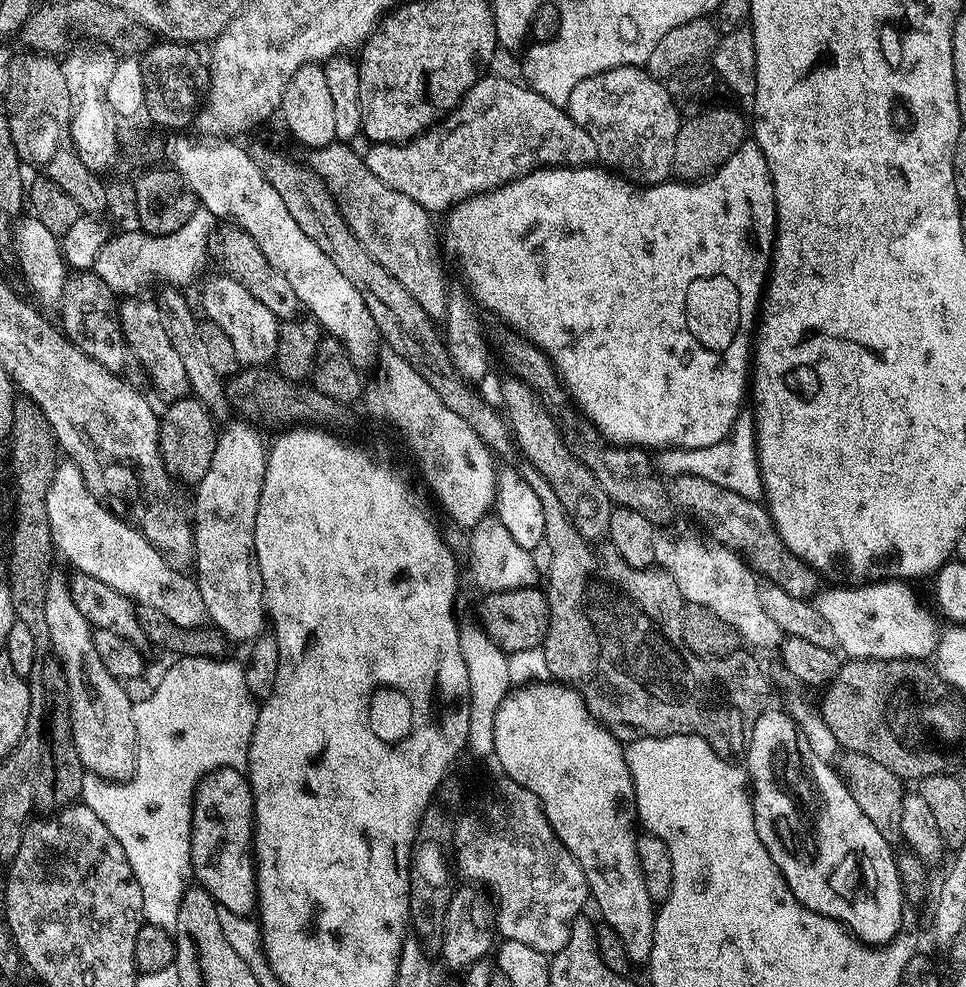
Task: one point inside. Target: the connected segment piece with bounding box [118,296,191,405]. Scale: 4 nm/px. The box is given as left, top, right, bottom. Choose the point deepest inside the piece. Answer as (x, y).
(143, 322)

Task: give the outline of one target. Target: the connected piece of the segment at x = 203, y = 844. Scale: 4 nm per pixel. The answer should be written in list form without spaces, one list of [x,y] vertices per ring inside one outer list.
[[[215,768],[196,785],[192,799],[192,876],[199,887],[215,897],[217,905],[236,914],[252,916],[256,903],[256,870],[254,867],[252,833],[252,785],[238,768]]]

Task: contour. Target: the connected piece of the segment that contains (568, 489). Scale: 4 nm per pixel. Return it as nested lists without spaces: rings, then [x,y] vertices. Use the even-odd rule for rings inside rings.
[[[515,378],[505,379],[505,384],[500,388],[500,396],[508,407],[506,419],[510,425],[511,435],[514,437],[514,444],[524,451],[526,459],[532,463],[531,467],[550,482],[550,490],[558,494],[558,502],[567,510],[573,526],[590,542],[604,540],[610,530],[610,514],[613,510],[612,499],[602,490],[598,478],[566,450],[566,442],[560,437],[556,423],[546,414],[544,407],[538,402],[536,395],[528,386]]]

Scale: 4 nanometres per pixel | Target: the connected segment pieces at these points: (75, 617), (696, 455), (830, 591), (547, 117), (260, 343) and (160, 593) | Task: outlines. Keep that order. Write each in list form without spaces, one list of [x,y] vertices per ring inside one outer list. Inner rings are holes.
[[[56,575],[48,577],[46,627],[50,630],[52,652],[66,674],[68,709],[78,758],[82,758],[85,773],[101,776],[103,780],[130,780],[136,774],[133,697],[128,697],[124,689],[127,687],[112,677],[106,666],[102,666],[102,658],[98,658],[98,650],[94,650],[92,625],[86,618],[82,618],[78,606],[74,606],[67,579],[63,575]]]
[[[741,410],[734,426],[722,442],[714,442],[714,446],[705,448],[672,450],[667,456],[668,468],[672,472],[708,480],[709,485],[734,490],[734,494],[742,494],[742,498],[764,500],[764,483],[760,477],[760,463],[756,457],[756,421],[751,411]]]
[[[881,580],[859,586],[828,587],[832,588],[824,586],[816,592],[814,603],[818,614],[830,622],[836,635],[836,648],[845,657],[854,660],[924,660],[940,645],[941,625],[936,625],[933,609],[928,609],[916,597],[911,583]]]
[[[488,74],[481,75],[476,85],[460,99],[460,103],[432,127],[425,129],[412,140],[405,140],[403,144],[373,144],[367,158],[368,168],[374,170],[374,174],[378,174],[378,178],[382,178],[382,182],[386,182],[386,186],[406,194],[406,198],[414,198],[414,202],[421,204],[430,214],[447,213],[449,209],[468,196],[475,196],[478,192],[489,192],[495,188],[501,188],[503,184],[508,184],[511,180],[518,180],[521,176],[527,176],[529,172],[534,172],[538,168],[592,166],[599,160],[598,146],[594,146],[594,138],[590,138],[590,134],[586,134],[586,130],[582,130],[582,126],[578,126],[578,122],[574,122],[563,107],[554,105],[536,93],[532,87],[525,86],[523,83],[515,84],[514,81],[507,80],[504,76],[488,76]]]
[[[223,274],[218,278],[204,292],[203,315],[222,326],[222,330],[226,330],[241,365],[271,365],[276,359],[281,321],[274,314],[270,314],[270,310],[266,310],[266,306],[262,306],[262,302],[258,302],[258,298],[250,295],[238,281]]]
[[[64,462],[57,467],[52,478],[52,485],[46,494],[46,514],[50,518],[50,534],[55,551],[60,552],[73,565],[75,571],[86,574],[90,578],[98,578],[98,582],[106,582],[123,596],[129,596],[137,605],[154,606],[154,610],[162,610],[170,622],[178,622],[178,626],[199,628],[205,623],[208,611],[202,602],[202,590],[198,590],[195,579],[187,571],[174,570],[166,562],[160,551],[144,537],[139,527],[131,528],[124,520],[119,520],[108,508],[103,508],[101,501],[93,496],[84,486],[82,474],[71,463]]]

